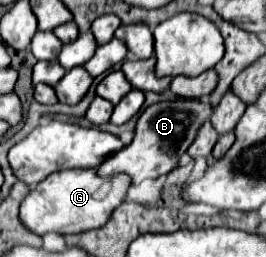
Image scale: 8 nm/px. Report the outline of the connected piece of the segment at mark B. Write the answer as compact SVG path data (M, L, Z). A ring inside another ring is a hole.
M170 100L170 102L158 102L148 106L136 124L134 140L120 152L112 154L104 160L104 164L98 168L100 176L112 176L112 174L128 174L134 184L140 184L146 178L158 178L160 174L168 174L178 166L180 156L190 148L190 144L196 138L196 132L200 126L212 116L212 104L202 100Z

